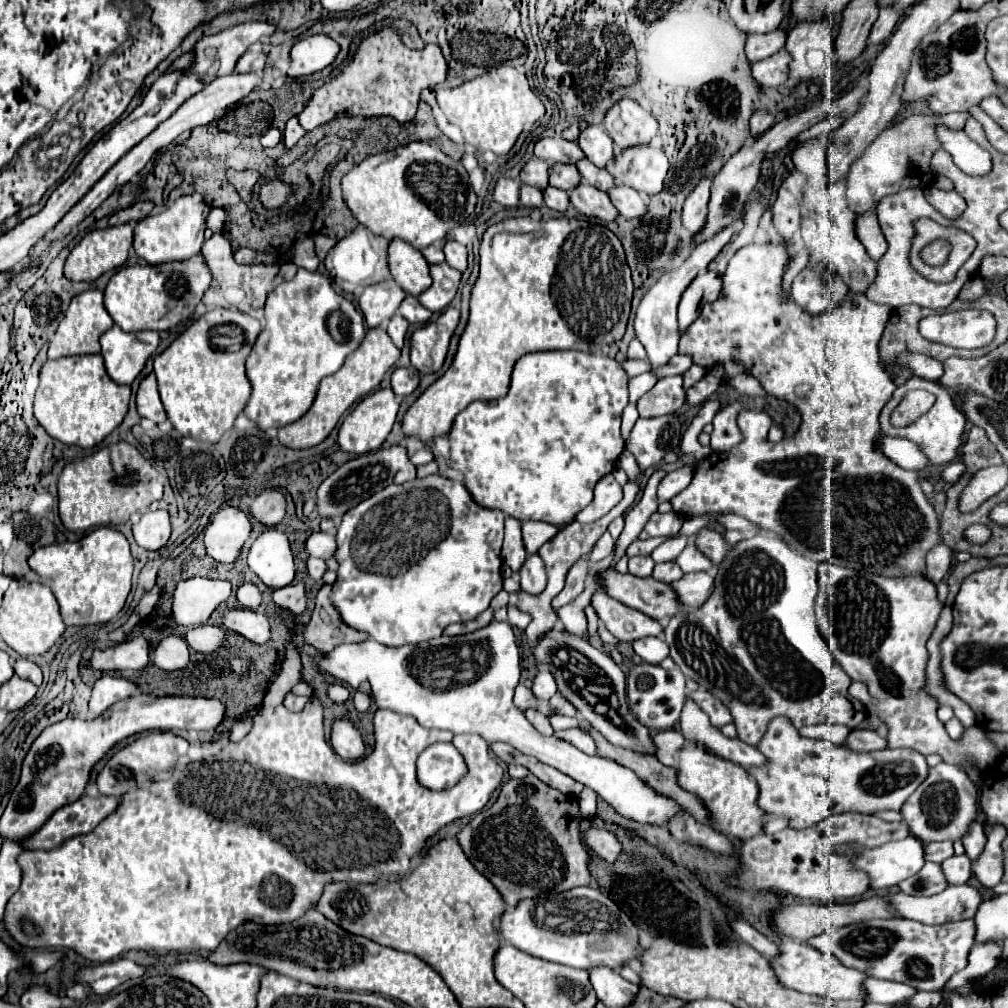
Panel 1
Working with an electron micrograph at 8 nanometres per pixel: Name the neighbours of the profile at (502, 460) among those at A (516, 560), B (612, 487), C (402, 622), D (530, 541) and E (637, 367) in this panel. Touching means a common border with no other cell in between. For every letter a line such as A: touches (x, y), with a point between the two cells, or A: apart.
A: touches (514, 518)
B: touches (593, 495)
C: touches (479, 504)
D: touches (542, 522)
E: touches (624, 370)

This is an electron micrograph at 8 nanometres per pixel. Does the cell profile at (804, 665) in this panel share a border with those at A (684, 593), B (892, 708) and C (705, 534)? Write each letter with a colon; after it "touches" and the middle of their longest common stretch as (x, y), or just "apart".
A: touches (706, 599)
B: touches (822, 637)
C: touches (722, 557)

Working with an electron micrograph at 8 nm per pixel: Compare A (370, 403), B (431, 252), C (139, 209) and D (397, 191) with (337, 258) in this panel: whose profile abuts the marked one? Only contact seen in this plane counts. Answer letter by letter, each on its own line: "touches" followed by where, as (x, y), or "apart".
A: apart
B: apart
C: apart
D: touches (371, 231)

